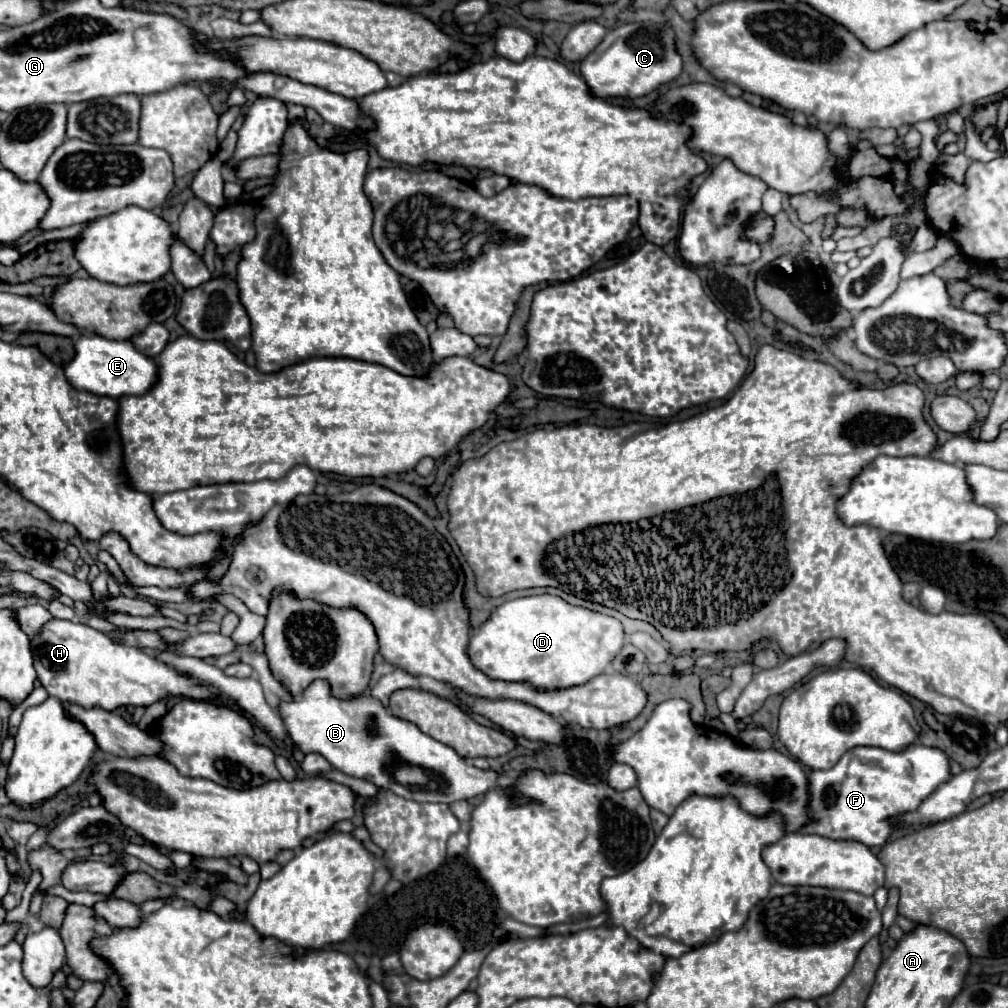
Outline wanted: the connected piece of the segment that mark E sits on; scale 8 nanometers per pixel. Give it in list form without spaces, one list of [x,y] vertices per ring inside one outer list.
[[[80,336],[74,342],[76,356],[64,368],[68,382],[78,390],[88,390],[98,396],[122,398],[122,396],[142,396],[158,382],[158,364],[152,356],[142,354],[130,340],[106,340],[100,336]]]

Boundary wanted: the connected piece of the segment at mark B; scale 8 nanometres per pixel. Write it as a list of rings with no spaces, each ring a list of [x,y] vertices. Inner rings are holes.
[[[314,680],[300,696],[294,696],[292,702],[282,702],[280,716],[292,736],[292,742],[296,742],[304,754],[318,752],[336,770],[354,778],[370,780],[376,786],[408,800],[452,804],[458,800],[482,796],[492,788],[498,788],[500,774],[496,770],[482,770],[472,766],[468,760],[460,758],[456,750],[426,736],[412,722],[388,714],[378,700],[366,694],[352,700],[334,698],[326,680]],[[398,764],[424,768],[430,772],[432,780],[426,786],[404,786],[396,782],[392,774],[394,766]]]

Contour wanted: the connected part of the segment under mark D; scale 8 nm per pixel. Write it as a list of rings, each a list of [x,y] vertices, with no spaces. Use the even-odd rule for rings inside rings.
[[[528,596],[528,598],[516,598],[510,602],[504,602],[496,608],[496,612],[484,622],[468,644],[468,656],[474,662],[476,668],[480,668],[484,674],[496,680],[508,680],[518,682],[526,680],[532,686],[540,690],[554,690],[554,688],[570,688],[578,684],[586,684],[598,674],[604,674],[616,654],[624,646],[624,628],[620,620],[582,608],[572,606],[560,596]]]

